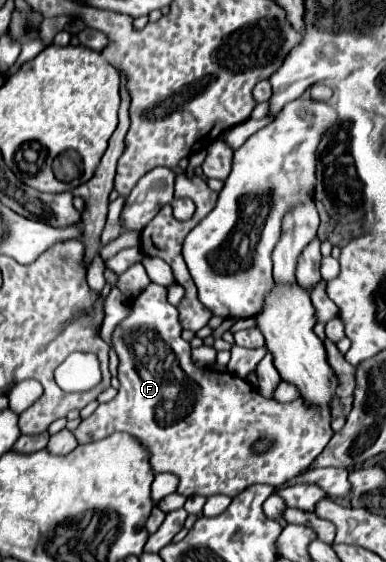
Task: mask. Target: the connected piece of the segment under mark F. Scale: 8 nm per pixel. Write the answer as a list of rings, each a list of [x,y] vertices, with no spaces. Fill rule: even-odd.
[[[150,284],[130,304],[130,316],[112,336],[112,346],[120,358],[118,394],[114,400],[100,404],[90,418],[80,422],[74,430],[78,444],[102,440],[114,432],[136,436],[136,440],[140,440],[140,444],[152,454],[154,474],[176,474],[180,478],[178,492],[184,496],[200,494],[208,498],[214,494],[224,494],[234,498],[246,490],[246,486],[268,484],[276,488],[306,470],[334,434],[330,428],[330,412],[308,408],[302,400],[282,404],[272,398],[264,398],[240,376],[194,366],[190,360],[190,344],[182,340],[180,334],[182,326],[178,320],[178,310],[168,302],[168,288]],[[260,440],[268,440],[272,444],[264,452],[256,452],[254,444]]]

